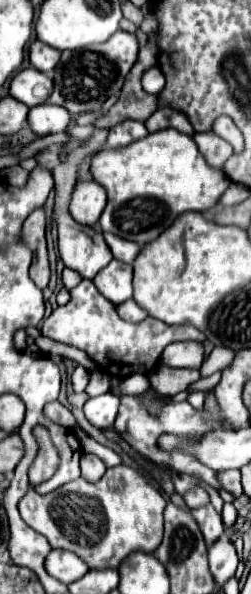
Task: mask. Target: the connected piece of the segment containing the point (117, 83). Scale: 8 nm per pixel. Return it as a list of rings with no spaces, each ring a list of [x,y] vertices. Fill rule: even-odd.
[[[121,29],[101,45],[91,45],[79,51],[63,51],[61,61],[53,71],[55,89],[49,97],[49,103],[65,107],[71,115],[79,115],[85,111],[101,111],[101,105],[121,91],[125,75],[137,61],[137,55],[139,55],[137,37]]]

